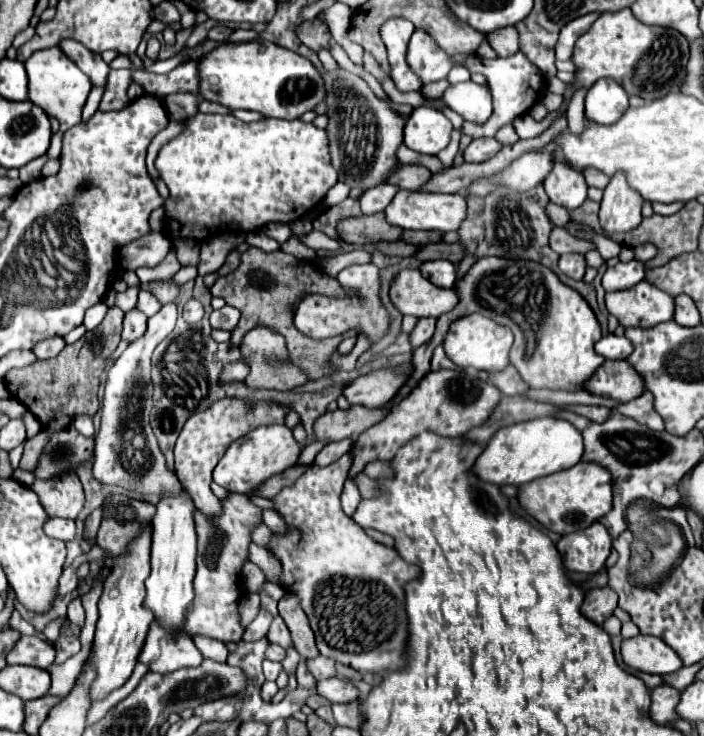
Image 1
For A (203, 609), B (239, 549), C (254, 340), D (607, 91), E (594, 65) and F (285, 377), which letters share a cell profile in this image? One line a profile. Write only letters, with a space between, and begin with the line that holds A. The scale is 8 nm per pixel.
A B
C F
D
E

